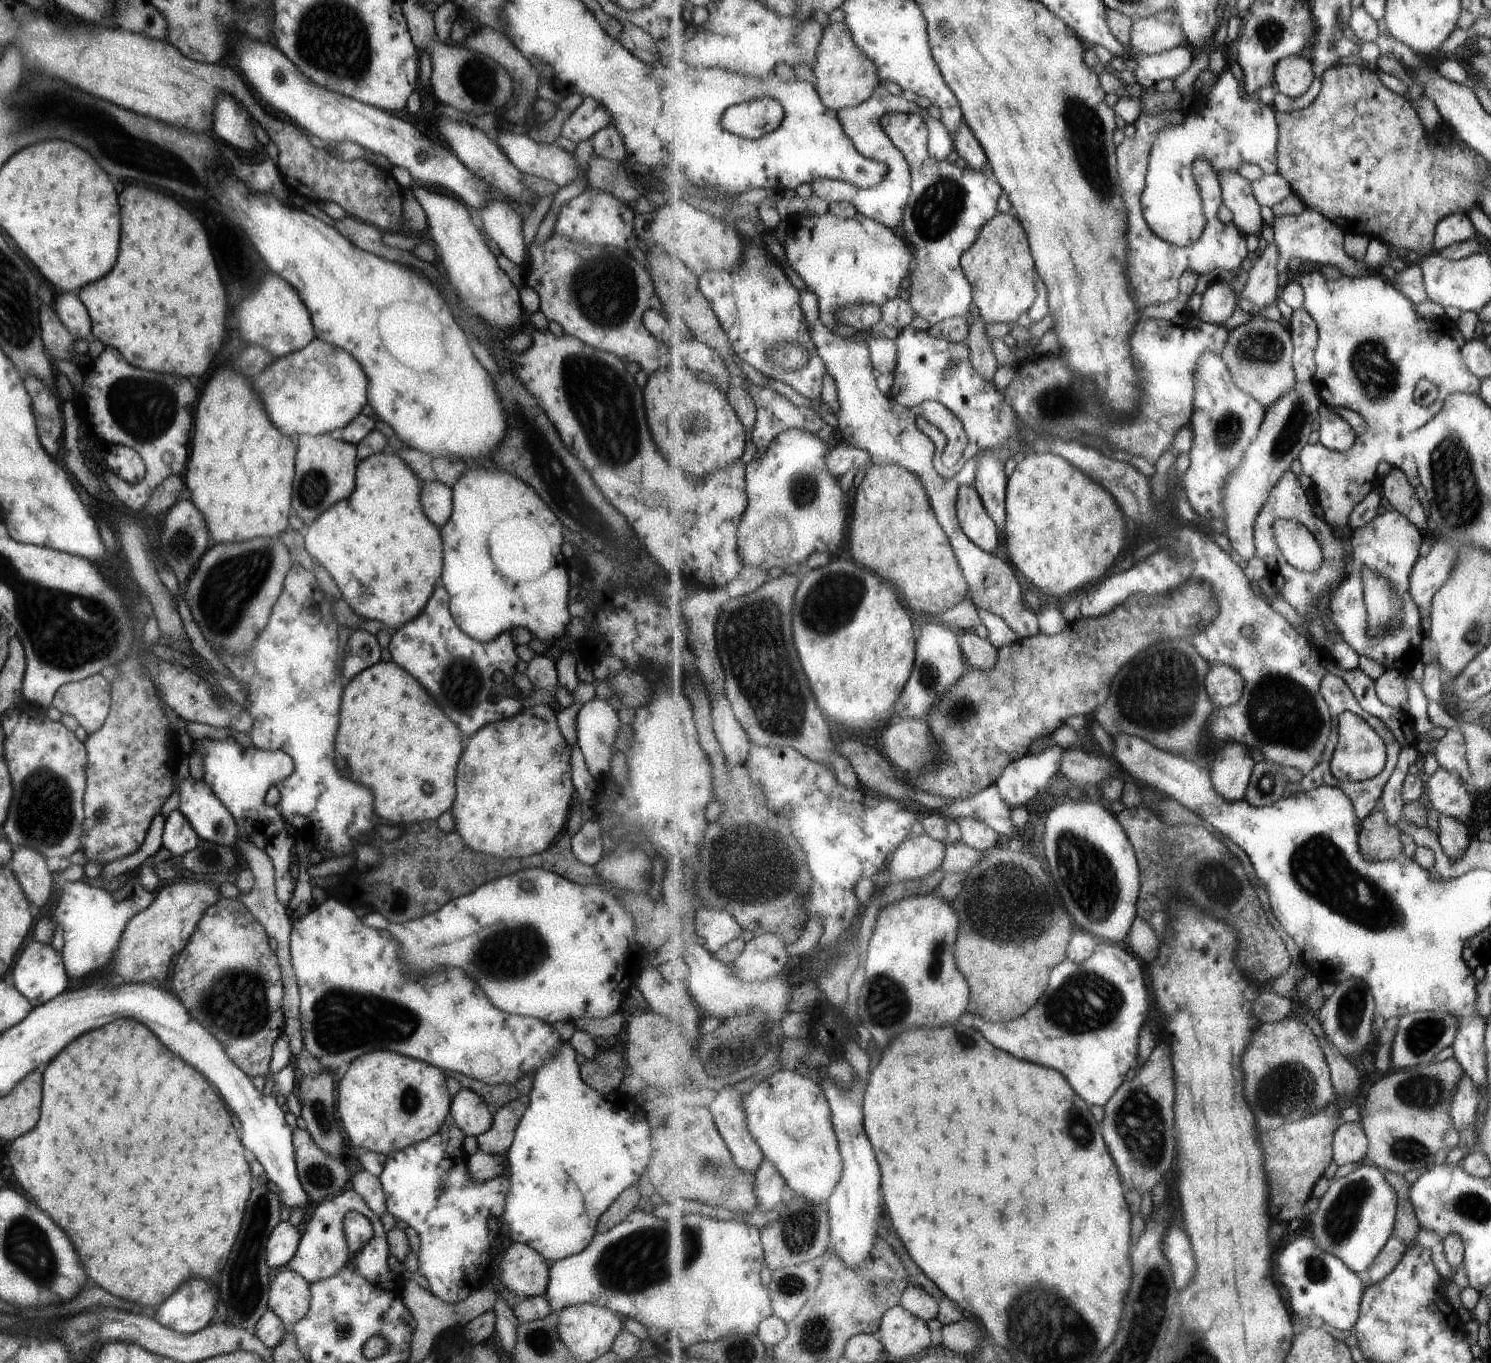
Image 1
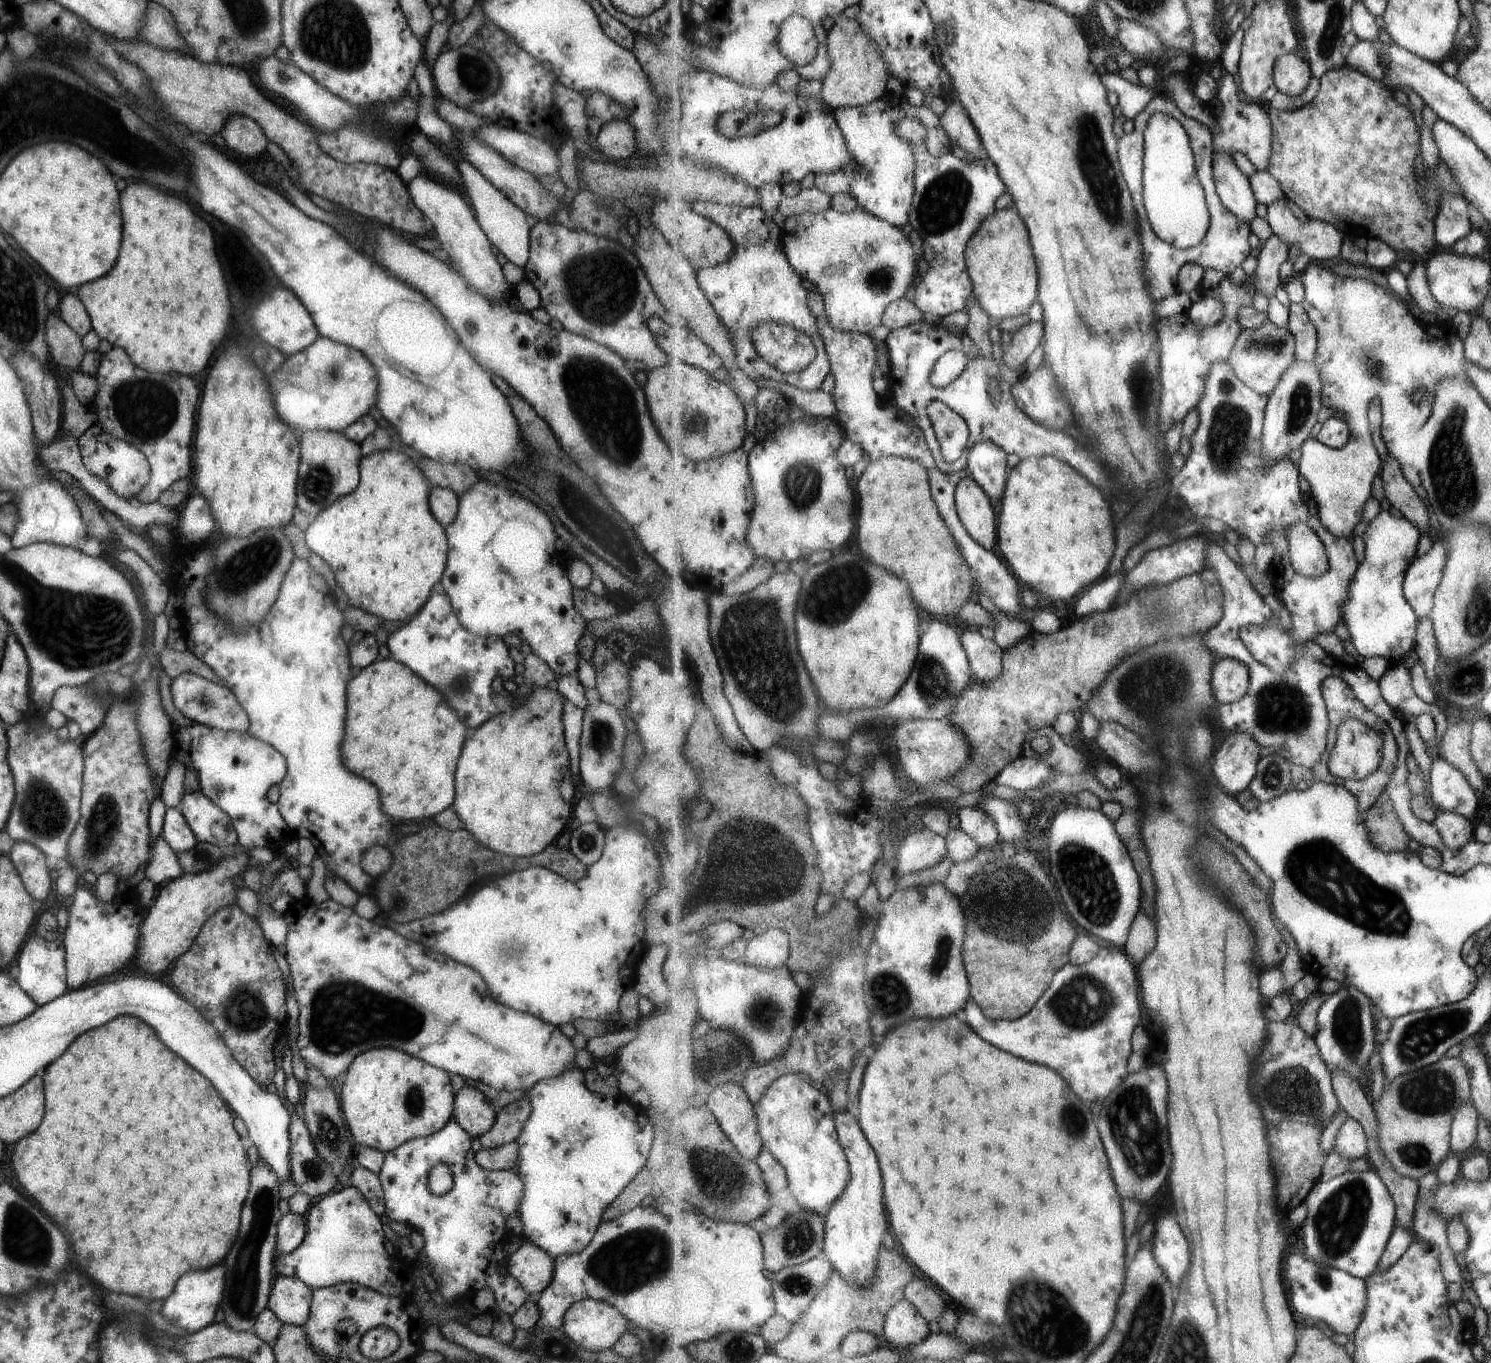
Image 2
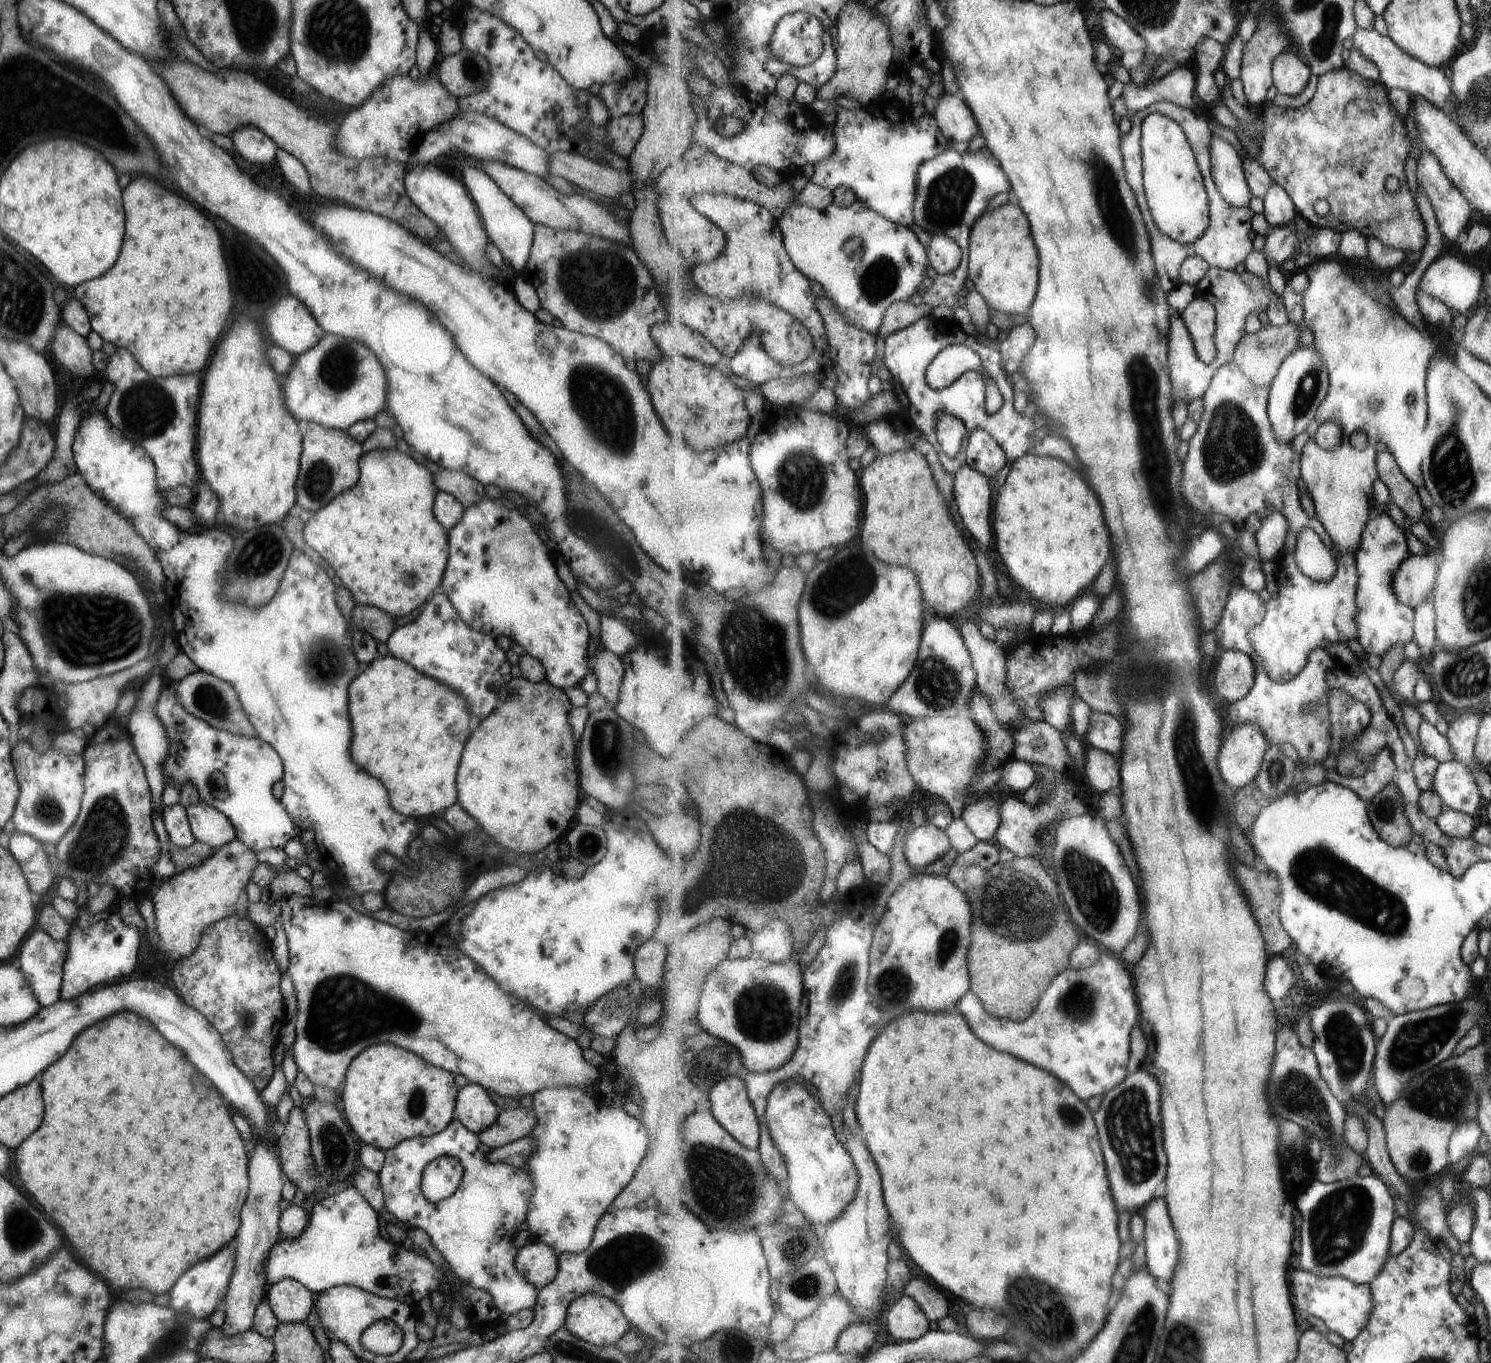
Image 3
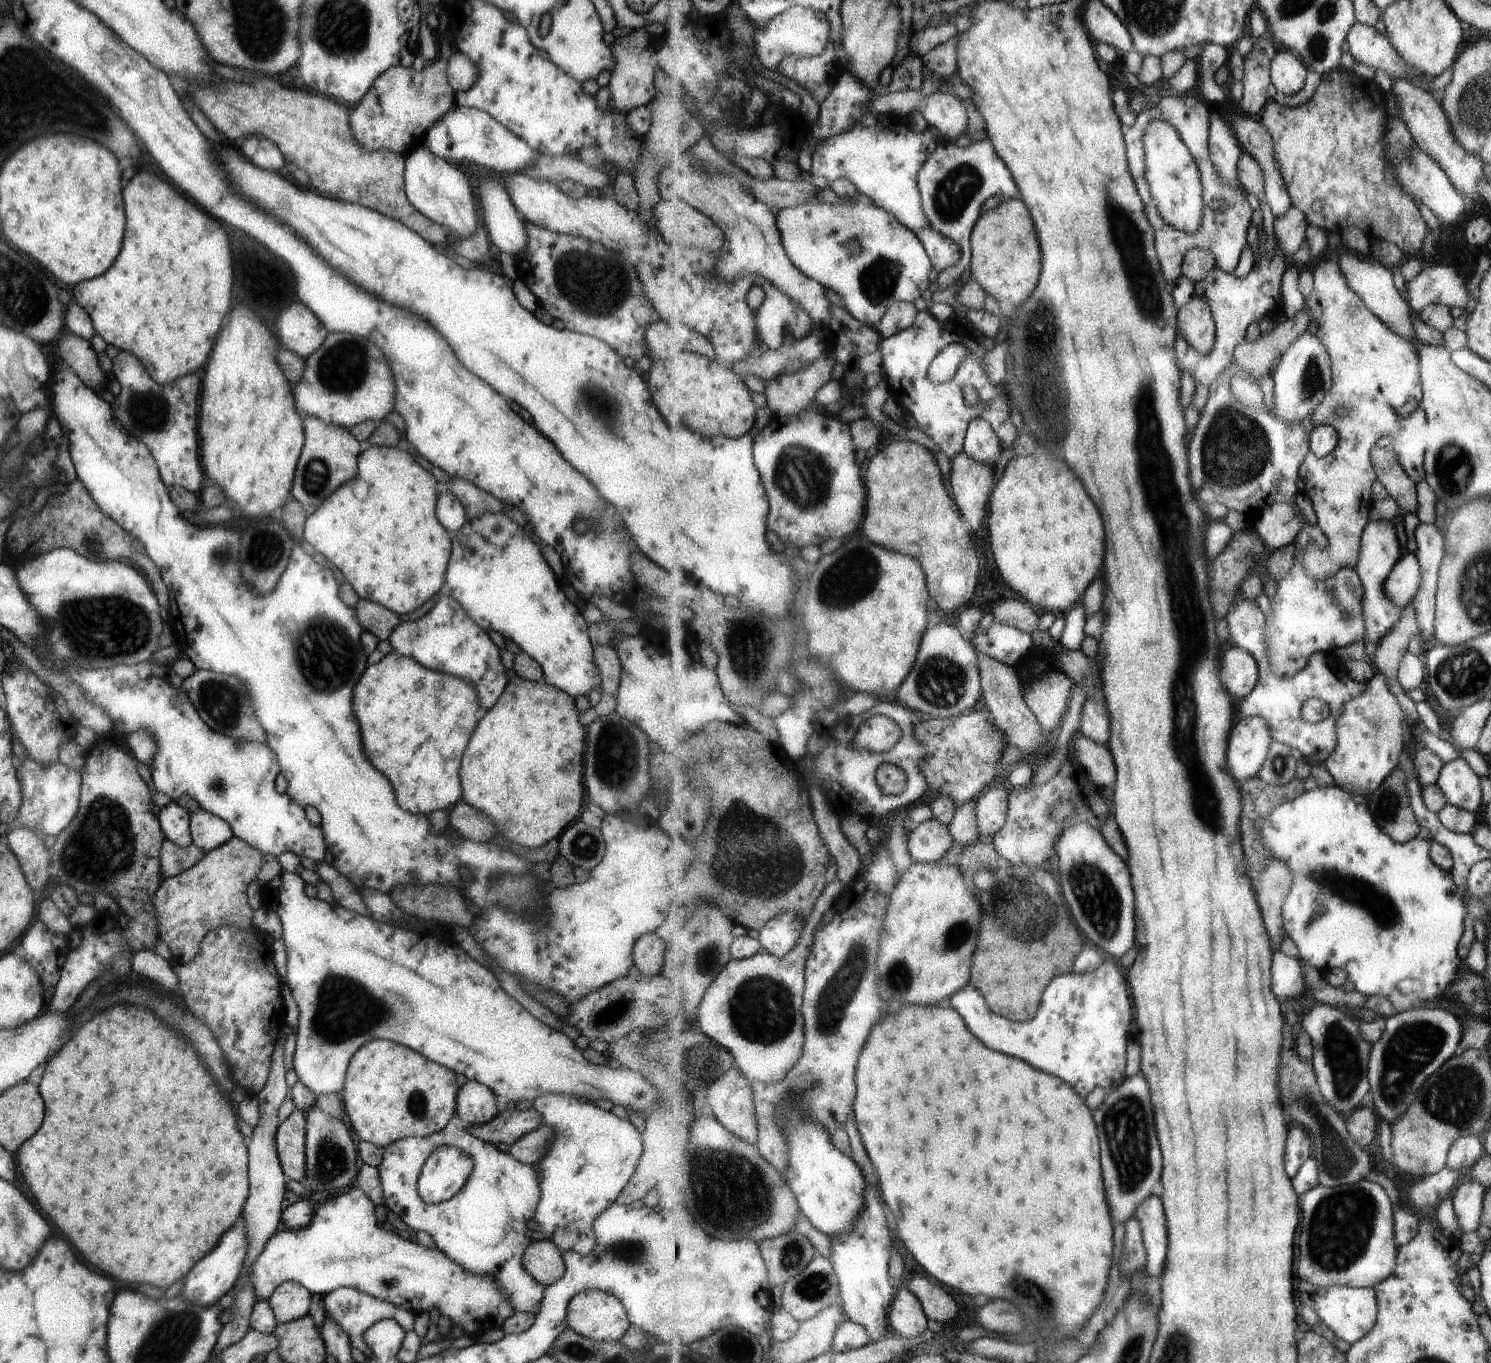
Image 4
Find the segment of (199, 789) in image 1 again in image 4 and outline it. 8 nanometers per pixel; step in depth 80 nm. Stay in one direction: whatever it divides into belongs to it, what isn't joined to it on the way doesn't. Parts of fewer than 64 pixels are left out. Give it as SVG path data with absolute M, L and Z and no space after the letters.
M201 808L189 813L188 827L191 844L204 853L233 836L229 825L224 820Z

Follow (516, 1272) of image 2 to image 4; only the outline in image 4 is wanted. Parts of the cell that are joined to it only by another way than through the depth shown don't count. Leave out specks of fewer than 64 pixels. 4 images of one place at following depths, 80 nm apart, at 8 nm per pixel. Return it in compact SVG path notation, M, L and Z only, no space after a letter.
M551 1240L533 1241L521 1254L523 1270L541 1286L557 1282L563 1276L561 1251Z

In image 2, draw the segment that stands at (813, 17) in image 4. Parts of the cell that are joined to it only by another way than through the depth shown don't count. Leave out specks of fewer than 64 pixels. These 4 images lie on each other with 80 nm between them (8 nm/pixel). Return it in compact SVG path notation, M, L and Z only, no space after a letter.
M792 16L780 28L779 48L798 65L810 65L816 57L818 38L813 23L804 16Z

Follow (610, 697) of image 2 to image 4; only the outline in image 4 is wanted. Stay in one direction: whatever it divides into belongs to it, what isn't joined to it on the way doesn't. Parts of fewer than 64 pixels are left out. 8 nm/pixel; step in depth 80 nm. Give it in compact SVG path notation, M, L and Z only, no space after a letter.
M607 643L595 644L592 649L592 657L599 671L600 690L615 695L621 672L617 651Z

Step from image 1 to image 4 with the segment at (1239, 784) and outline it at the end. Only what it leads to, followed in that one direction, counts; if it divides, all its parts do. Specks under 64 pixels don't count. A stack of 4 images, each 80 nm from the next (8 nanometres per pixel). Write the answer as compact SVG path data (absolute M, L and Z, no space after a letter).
M1254 716L1236 720L1229 740L1229 766L1233 768L1233 776L1238 780L1238 784L1243 784L1249 777L1259 774L1273 741L1271 726L1265 718Z

